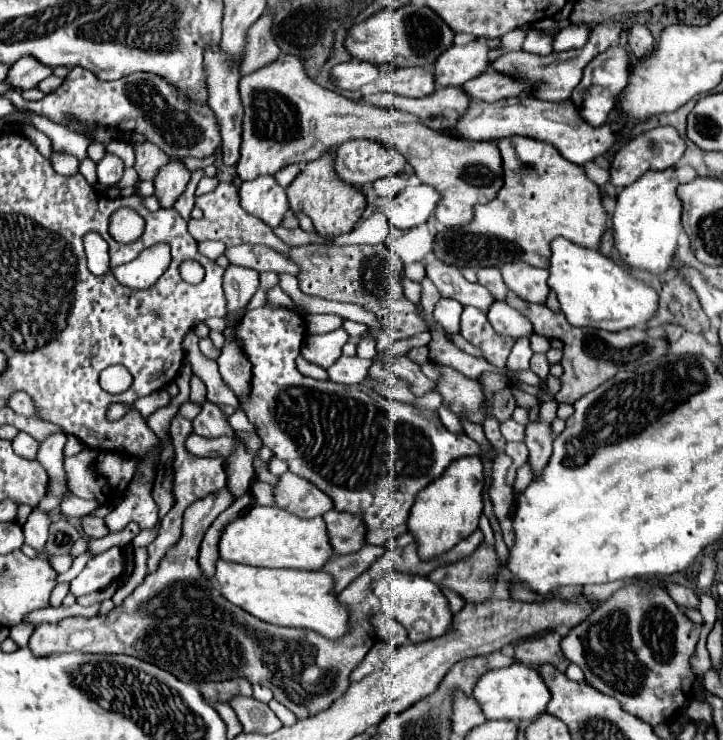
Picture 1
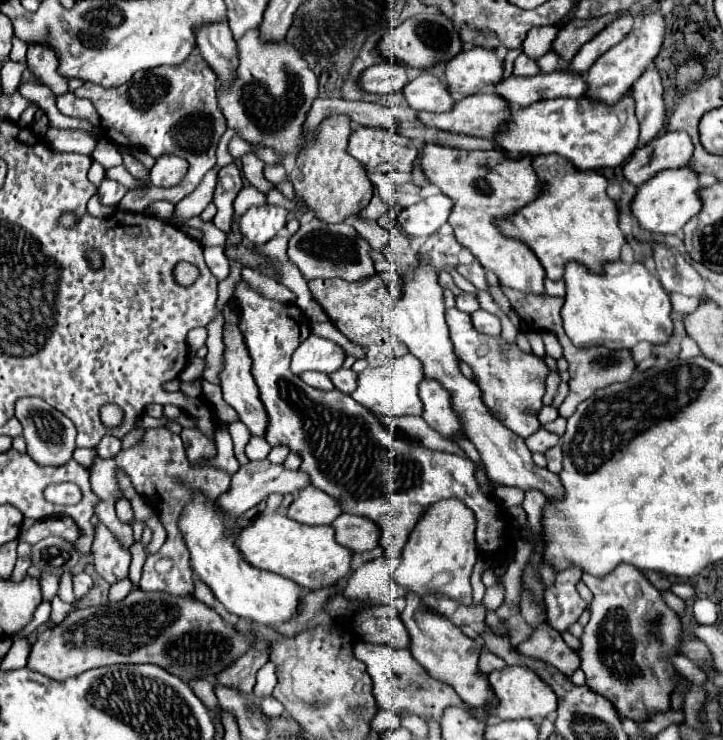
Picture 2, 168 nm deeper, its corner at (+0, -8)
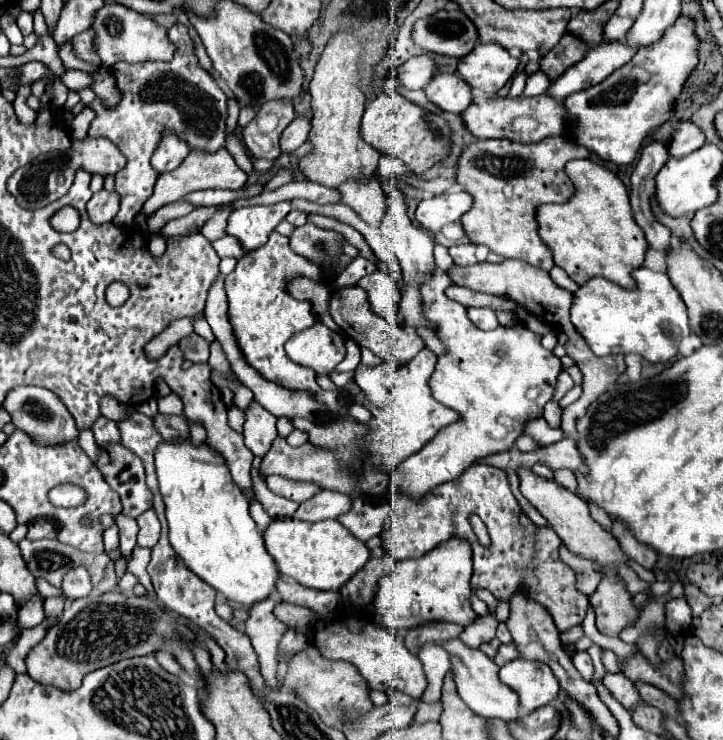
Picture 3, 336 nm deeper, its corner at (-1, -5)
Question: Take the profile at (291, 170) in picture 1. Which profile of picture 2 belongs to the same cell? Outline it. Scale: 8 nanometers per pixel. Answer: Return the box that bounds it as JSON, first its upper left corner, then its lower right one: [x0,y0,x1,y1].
[264,164,286,184]

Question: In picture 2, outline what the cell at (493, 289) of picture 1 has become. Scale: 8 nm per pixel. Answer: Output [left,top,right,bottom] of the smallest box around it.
[456,262,486,290]

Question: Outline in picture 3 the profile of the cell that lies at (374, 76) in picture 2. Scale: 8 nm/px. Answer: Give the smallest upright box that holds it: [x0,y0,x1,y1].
[397,55,435,89]

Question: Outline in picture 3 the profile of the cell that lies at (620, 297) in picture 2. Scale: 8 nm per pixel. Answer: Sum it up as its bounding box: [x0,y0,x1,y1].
[571,267,691,363]

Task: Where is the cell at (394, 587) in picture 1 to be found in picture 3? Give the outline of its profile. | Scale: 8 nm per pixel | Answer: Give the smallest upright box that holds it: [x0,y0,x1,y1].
[437,639,519,721]

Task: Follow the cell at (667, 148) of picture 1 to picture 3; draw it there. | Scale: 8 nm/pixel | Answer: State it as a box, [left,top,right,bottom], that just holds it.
[667,121,705,157]

